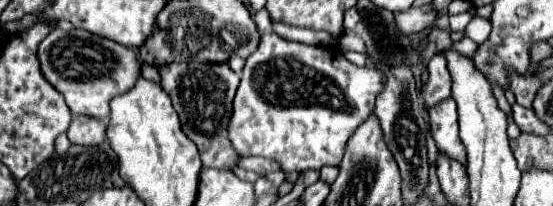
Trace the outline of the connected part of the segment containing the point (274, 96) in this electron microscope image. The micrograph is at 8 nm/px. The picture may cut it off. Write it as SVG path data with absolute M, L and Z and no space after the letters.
M264 34L258 50L246 60L244 72L242 72L242 80L234 98L234 110L232 110L232 118L228 124L228 140L232 142L232 146L236 148L236 152L240 156L264 156L270 160L276 160L282 168L282 172L306 172L306 170L320 170L322 166L338 166L342 156L344 156L344 148L348 138L352 136L352 132L370 116L370 112L374 110L374 98L378 96L378 92L382 90L382 82L384 82L384 74L380 70L376 70L372 64L360 68L354 66L352 62L348 62L342 52L338 48L328 48L328 46L308 46L308 44L300 44L300 48L296 48L296 42L284 40L278 34Z

